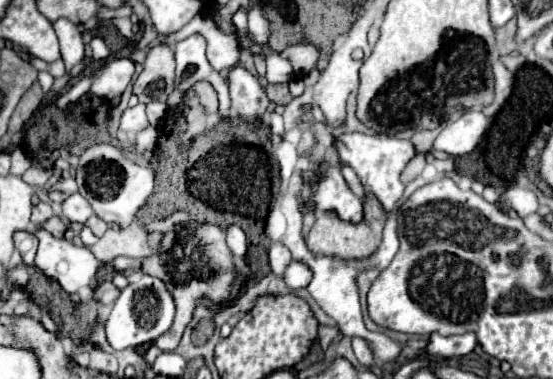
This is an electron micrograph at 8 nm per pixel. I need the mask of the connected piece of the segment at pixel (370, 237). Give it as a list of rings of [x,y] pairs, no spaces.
[[[367,194],[367,200],[365,200],[365,216],[367,218],[361,224],[349,224],[339,220],[335,214],[321,214],[307,236],[307,248],[319,256],[337,256],[341,260],[361,260],[375,254],[381,244],[385,210],[379,204],[379,200],[375,200],[375,196],[371,194]]]

